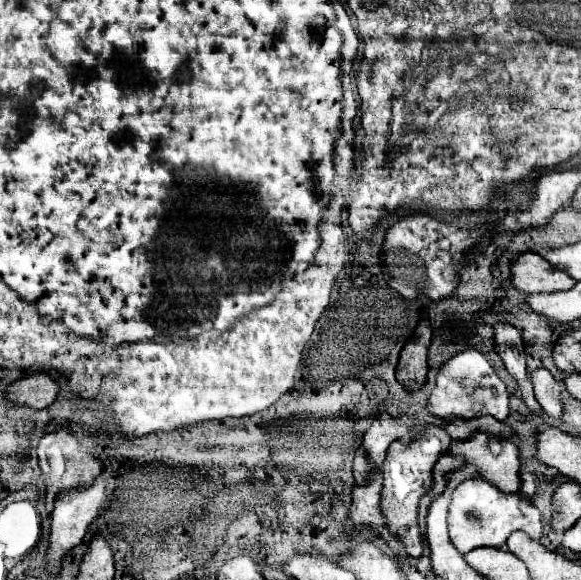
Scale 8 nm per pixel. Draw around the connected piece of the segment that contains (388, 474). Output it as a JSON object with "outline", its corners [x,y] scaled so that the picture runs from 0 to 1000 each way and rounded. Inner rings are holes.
{"outline":[[[731,734],[728,745],[721,745],[721,752],[707,766],[697,769],[690,762],[676,762],[666,776],[659,797],[659,890],[666,890],[666,907],[673,910],[673,921],[687,924],[687,931],[701,945],[701,959],[707,962],[721,962],[728,955],[728,931],[718,903],[721,866],[745,834],[742,807],[749,803],[749,793],[756,793],[756,786],[762,786],[773,769],[776,755],[762,738]]]}

